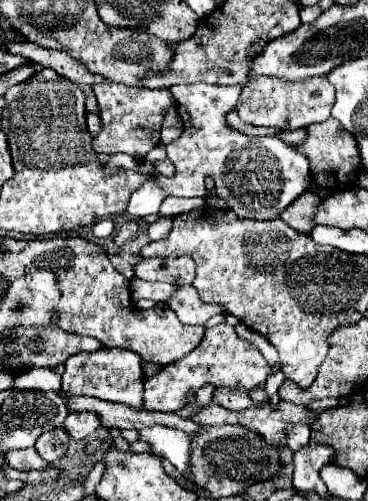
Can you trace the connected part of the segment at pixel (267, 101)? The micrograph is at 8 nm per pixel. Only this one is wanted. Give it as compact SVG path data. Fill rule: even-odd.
M326 76L306 78L302 82L282 82L280 78L252 78L242 88L236 112L246 124L296 130L310 126L314 122L328 120L332 104L334 104L334 86L326 82Z

